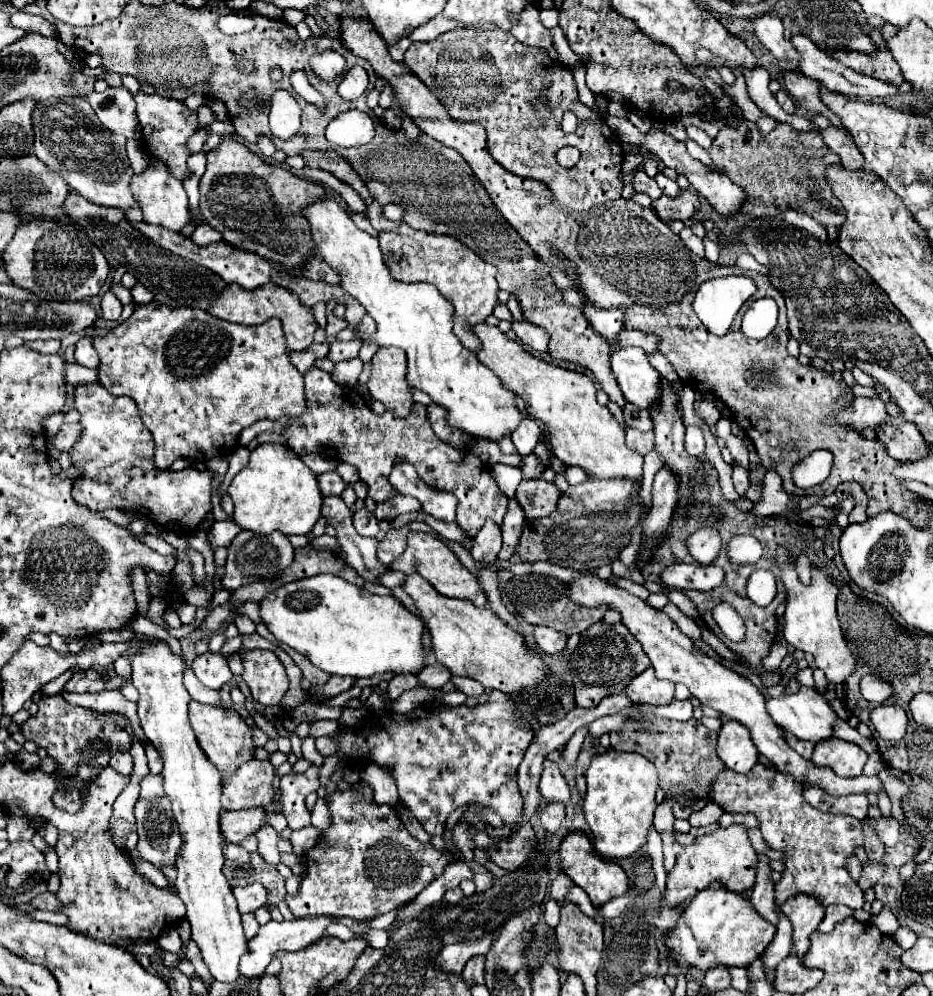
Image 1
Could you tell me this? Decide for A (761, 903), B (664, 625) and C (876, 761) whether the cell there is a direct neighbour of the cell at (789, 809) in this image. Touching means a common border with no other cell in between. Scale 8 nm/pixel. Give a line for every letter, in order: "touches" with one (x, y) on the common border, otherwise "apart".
A: touches (774, 894)
B: touches (786, 774)
C: apart

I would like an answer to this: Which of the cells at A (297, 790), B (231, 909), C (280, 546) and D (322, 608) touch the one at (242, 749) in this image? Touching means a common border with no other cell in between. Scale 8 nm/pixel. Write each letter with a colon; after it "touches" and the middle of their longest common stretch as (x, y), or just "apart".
A: apart
B: touches (197, 741)
C: apart
D: apart

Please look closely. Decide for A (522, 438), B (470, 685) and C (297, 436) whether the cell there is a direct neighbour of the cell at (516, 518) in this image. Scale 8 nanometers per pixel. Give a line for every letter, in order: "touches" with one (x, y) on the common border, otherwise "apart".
A: apart
B: apart
C: touches (505, 512)

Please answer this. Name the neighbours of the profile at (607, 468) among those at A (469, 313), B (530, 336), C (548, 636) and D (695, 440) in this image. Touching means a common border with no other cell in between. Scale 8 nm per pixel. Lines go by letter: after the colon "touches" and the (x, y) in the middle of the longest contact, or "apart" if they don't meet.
A: touches (474, 333)
B: touches (522, 345)
C: apart
D: apart

